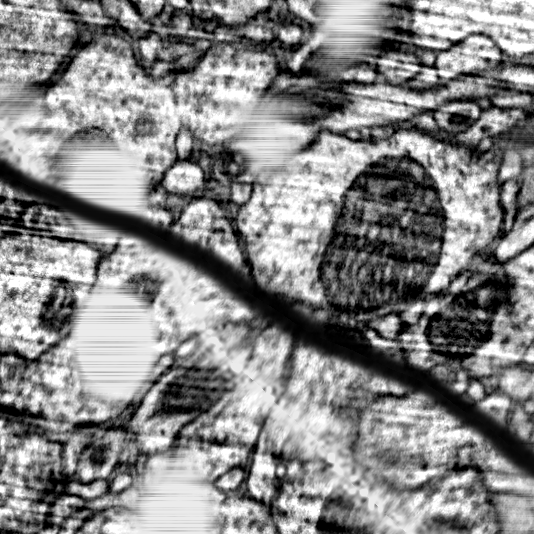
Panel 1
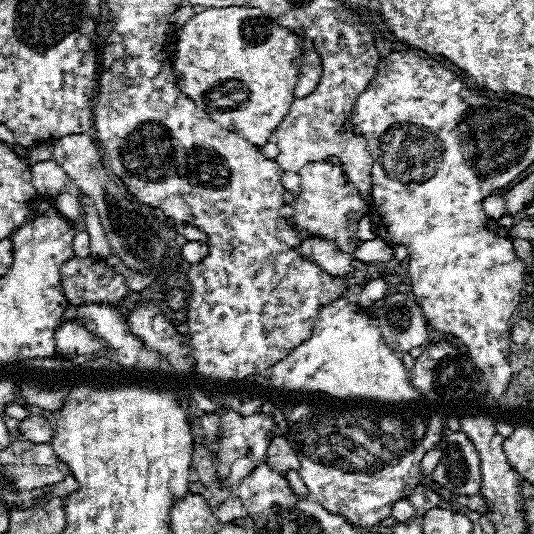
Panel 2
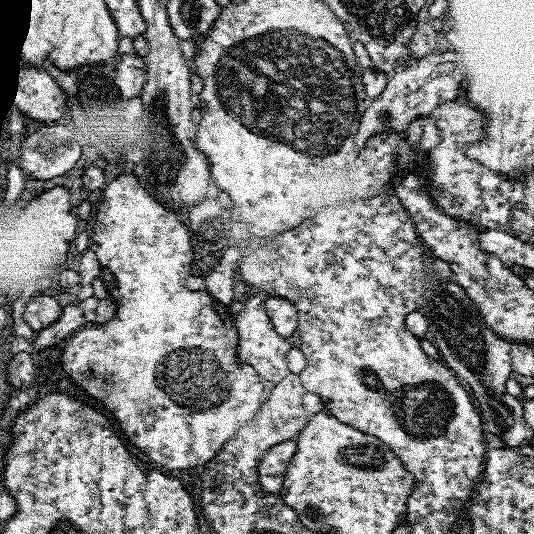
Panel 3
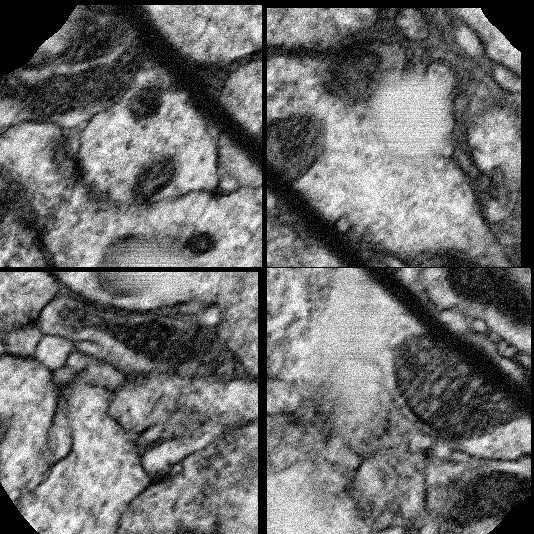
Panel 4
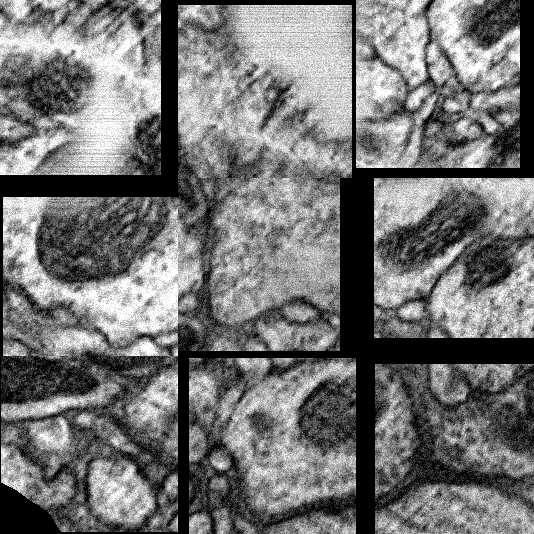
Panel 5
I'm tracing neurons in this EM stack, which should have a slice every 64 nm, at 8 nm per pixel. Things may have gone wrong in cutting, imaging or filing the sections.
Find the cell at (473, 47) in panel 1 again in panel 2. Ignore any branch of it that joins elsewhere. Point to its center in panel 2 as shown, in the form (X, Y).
(528, 452)

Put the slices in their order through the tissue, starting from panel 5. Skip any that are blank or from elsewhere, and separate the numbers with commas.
5, 1, 3, 4, 2

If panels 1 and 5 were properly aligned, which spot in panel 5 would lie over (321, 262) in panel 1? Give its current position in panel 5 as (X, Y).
(167, 234)

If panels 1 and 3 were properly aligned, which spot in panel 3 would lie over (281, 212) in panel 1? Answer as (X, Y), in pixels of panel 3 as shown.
(264, 192)

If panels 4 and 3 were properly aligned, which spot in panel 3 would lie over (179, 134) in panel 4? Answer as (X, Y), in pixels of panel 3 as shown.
(311, 470)

